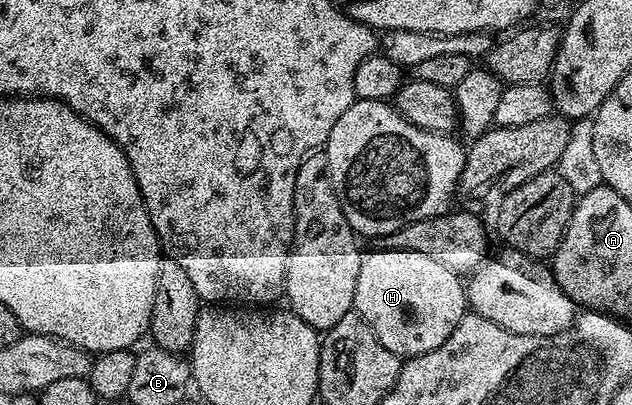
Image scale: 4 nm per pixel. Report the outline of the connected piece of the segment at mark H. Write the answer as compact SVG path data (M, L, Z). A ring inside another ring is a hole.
M379 250L363 257L362 266L358 270L358 286L356 287L356 315L368 323L370 330L395 356L411 358L430 354L458 326L461 316L466 312L466 296L462 291L462 280L459 275L444 268L442 262L428 259L426 254L417 252L397 252L395 250Z

